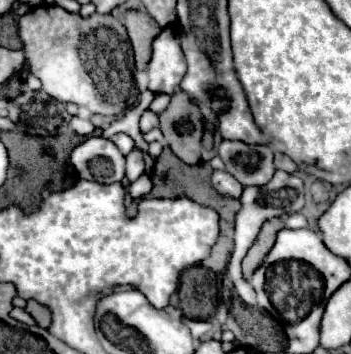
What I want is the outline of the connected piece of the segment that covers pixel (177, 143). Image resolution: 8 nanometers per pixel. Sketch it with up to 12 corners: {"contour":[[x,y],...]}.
{"contour":[[177,90],[159,114],[161,132],[185,164],[201,162],[203,114]]}

